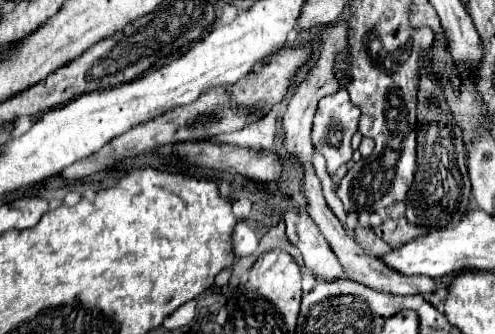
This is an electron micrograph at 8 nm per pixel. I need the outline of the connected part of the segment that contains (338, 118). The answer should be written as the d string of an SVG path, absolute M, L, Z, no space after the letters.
M341 90L339 94L331 94L319 100L315 120L313 120L313 146L319 154L325 156L327 160L327 172L333 176L339 166L347 164L351 160L351 138L357 132L357 122L359 122L359 108L349 100L349 94Z

